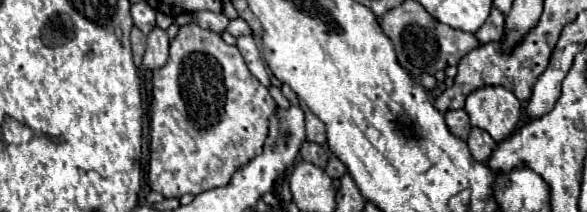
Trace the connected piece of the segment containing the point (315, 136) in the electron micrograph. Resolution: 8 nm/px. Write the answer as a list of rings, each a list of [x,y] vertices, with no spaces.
[[[302,106],[306,112],[306,138],[308,142],[316,142],[316,144],[324,144],[326,142],[326,128],[322,124],[322,120],[318,120],[306,106]]]

